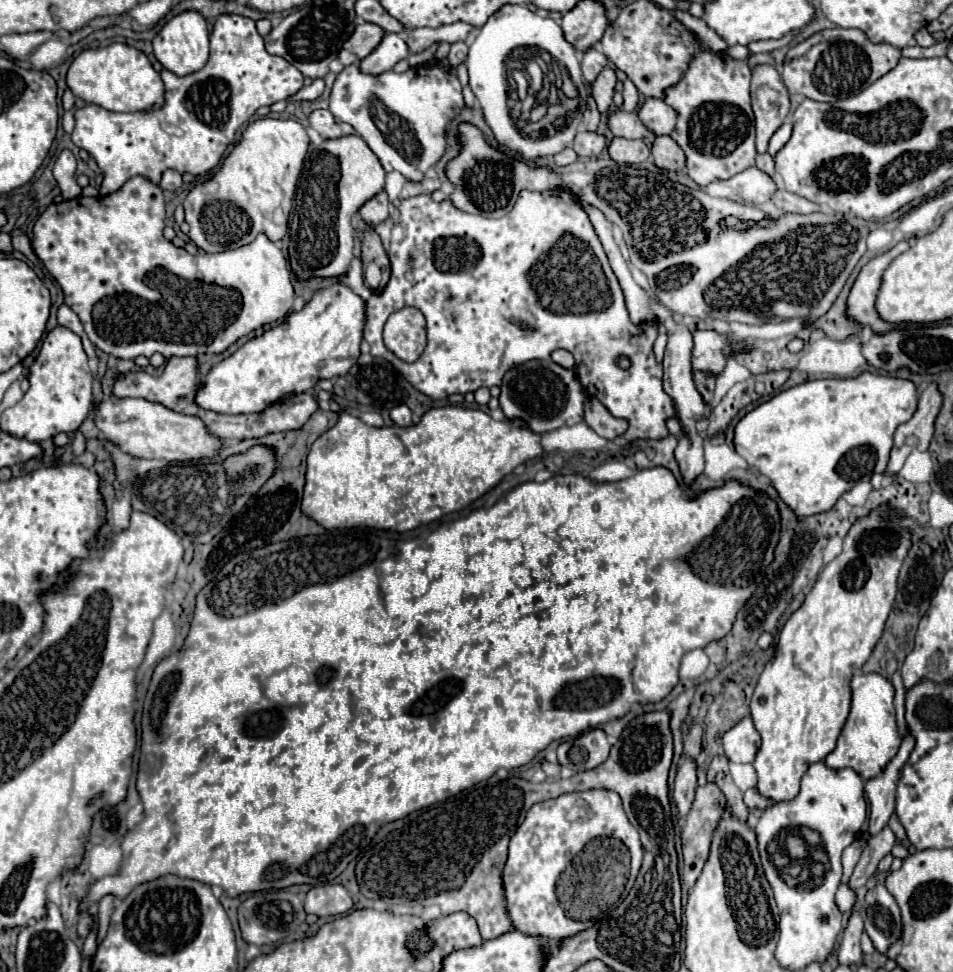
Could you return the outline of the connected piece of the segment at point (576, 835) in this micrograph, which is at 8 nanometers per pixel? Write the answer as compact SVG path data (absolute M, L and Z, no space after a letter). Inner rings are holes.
M586 790L582 794L562 794L556 800L538 802L528 810L526 820L512 836L504 864L502 878L510 920L516 930L544 936L554 946L560 946L562 940L592 928L600 912L618 904L626 882L630 878L634 880L639 873L640 862L640 836L628 822L616 792ZM578 798L586 802L584 814L572 810ZM564 910L578 912L578 918L580 914L582 918L570 920Z

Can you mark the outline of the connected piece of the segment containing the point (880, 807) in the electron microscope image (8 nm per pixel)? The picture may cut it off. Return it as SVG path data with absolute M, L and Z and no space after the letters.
M908 732L902 740L902 746L898 754L892 758L892 762L884 768L884 772L872 780L866 782L864 792L870 802L870 822L868 822L868 832L876 834L880 832L888 820L890 814L894 812L894 800L896 800L896 786L902 776L902 768L910 758L910 752L914 750L914 736Z

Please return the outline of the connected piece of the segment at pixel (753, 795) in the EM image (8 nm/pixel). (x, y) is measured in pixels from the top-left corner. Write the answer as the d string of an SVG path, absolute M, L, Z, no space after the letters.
M750 788L750 790L744 794L744 802L746 802L748 808L760 808L760 810L764 810L764 808L770 806L770 804L774 804L772 800L764 800L764 796L760 796L760 794L756 792L756 788Z

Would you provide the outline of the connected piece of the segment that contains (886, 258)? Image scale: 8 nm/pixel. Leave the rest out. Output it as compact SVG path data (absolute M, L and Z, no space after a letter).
M904 240L904 242L898 242L894 248L890 248L888 252L874 256L860 270L860 274L858 274L858 278L850 290L850 296L846 302L846 316L850 320L858 322L860 326L870 326L874 334L886 334L892 329L906 329L908 327L908 323L905 322L902 324L884 324L876 316L876 310L874 310L874 300L876 300L884 270L898 254L902 254L908 248L910 248L910 244Z

